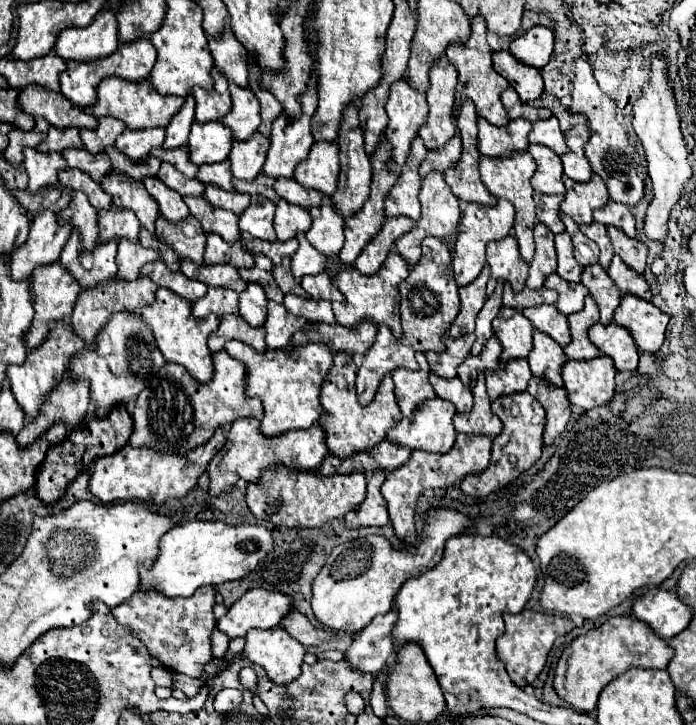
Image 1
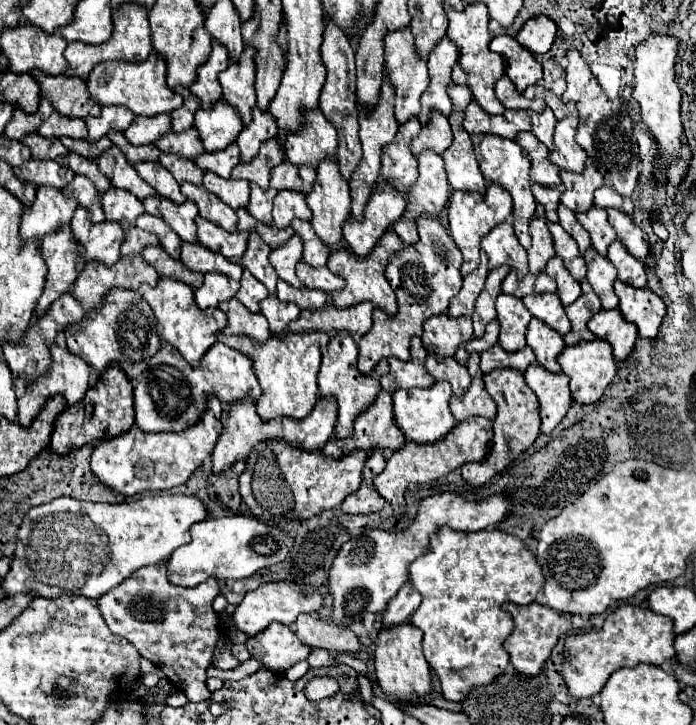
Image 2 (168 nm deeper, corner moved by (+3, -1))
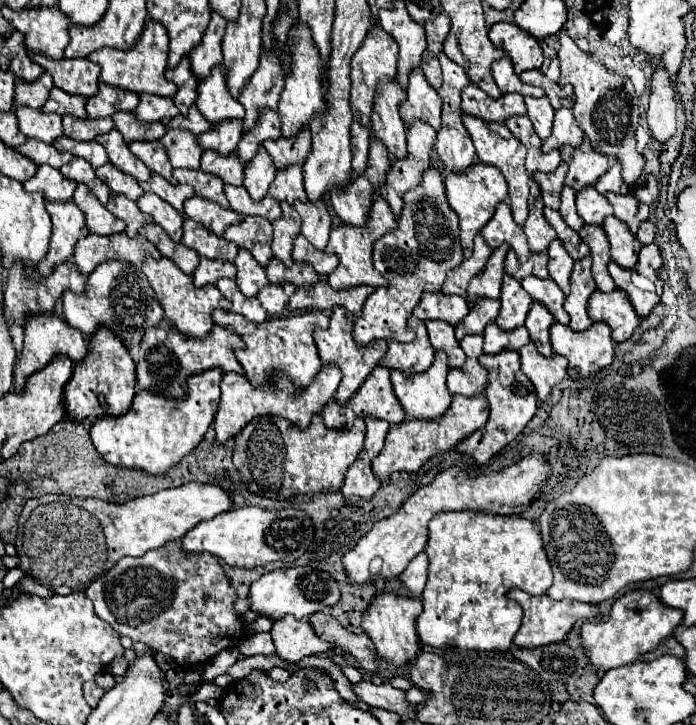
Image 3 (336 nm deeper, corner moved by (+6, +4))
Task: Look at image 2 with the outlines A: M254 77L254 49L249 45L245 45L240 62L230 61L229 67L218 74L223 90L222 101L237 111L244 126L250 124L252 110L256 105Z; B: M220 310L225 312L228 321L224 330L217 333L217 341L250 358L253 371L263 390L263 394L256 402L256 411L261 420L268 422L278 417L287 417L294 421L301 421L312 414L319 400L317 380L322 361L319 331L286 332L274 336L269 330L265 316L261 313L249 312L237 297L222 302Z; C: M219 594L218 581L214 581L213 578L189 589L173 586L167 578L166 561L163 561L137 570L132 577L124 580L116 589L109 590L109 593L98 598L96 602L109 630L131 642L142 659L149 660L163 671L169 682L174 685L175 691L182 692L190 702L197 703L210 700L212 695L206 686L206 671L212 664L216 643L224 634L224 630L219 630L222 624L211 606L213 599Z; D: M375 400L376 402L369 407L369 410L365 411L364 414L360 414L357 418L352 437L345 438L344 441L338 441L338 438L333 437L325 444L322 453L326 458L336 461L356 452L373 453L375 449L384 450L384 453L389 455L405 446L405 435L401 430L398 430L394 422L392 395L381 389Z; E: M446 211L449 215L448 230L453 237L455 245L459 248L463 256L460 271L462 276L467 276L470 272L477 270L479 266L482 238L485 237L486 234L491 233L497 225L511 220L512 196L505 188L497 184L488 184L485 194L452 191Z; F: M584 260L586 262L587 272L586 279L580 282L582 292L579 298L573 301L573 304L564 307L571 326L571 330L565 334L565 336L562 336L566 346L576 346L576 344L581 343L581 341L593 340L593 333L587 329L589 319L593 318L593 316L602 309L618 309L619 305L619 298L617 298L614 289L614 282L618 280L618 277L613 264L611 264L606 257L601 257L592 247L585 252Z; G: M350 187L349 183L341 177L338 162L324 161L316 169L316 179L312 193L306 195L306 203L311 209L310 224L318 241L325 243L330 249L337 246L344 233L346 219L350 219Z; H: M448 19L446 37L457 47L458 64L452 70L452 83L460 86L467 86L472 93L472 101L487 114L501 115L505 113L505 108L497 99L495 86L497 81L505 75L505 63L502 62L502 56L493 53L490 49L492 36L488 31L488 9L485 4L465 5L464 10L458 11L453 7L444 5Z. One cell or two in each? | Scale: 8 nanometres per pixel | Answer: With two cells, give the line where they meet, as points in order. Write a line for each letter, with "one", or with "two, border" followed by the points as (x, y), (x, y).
A: one
B: two, border (222, 331), (228, 334), (247, 336), (257, 342), (267, 341), (272, 335)
C: one
D: one
E: one
F: two, border (586, 278), (594, 293), (602, 308)
G: one
H: one

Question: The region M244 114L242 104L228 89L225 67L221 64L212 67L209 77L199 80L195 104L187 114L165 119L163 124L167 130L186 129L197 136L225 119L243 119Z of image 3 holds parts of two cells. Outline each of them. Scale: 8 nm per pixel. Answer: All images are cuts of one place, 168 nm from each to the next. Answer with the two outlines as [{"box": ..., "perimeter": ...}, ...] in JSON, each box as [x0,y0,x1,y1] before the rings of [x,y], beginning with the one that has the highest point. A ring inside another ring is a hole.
[{"box":[196,65,245,124],"perimeter":[[[216,65],[210,70],[209,77],[199,80],[196,107],[210,123],[218,124],[225,119],[243,119],[245,109],[231,95],[226,81],[224,65]]]},{"box":[163,104,213,136],"perimeter":[[[195,104],[191,105],[186,115],[179,114],[176,117],[165,119],[163,124],[165,124],[167,130],[186,129],[191,131],[194,136],[201,135],[213,125],[213,123],[210,123],[202,116],[202,112],[199,111]]]}]

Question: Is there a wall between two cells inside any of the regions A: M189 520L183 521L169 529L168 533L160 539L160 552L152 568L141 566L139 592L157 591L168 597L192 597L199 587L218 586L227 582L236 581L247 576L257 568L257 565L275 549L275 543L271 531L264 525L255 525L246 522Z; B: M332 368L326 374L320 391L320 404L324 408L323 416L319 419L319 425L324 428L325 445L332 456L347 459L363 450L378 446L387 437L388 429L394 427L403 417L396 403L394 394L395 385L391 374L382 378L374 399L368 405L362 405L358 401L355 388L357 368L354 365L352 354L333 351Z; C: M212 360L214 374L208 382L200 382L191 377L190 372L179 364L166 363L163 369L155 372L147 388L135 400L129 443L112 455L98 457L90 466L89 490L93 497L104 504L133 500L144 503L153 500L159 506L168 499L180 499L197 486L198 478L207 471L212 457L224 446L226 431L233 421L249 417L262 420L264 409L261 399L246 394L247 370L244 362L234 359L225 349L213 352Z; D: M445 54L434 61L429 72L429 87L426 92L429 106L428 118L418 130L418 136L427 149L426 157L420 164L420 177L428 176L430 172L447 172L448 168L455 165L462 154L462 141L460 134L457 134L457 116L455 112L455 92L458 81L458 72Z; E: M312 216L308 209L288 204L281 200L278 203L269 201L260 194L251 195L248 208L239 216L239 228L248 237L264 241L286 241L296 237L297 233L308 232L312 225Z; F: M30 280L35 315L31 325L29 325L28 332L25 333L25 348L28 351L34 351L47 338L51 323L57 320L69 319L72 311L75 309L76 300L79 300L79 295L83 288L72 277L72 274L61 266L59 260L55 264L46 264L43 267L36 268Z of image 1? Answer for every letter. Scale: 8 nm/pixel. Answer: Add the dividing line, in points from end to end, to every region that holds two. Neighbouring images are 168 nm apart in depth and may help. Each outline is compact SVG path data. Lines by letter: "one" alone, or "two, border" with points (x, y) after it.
A: one
B: one
C: two, border (226, 430), (217, 427), (205, 443), (182, 454), (128, 444)
D: two, border (456, 134), (442, 147), (427, 150)
E: two, border (275, 204), (272, 226), (277, 237)
F: one

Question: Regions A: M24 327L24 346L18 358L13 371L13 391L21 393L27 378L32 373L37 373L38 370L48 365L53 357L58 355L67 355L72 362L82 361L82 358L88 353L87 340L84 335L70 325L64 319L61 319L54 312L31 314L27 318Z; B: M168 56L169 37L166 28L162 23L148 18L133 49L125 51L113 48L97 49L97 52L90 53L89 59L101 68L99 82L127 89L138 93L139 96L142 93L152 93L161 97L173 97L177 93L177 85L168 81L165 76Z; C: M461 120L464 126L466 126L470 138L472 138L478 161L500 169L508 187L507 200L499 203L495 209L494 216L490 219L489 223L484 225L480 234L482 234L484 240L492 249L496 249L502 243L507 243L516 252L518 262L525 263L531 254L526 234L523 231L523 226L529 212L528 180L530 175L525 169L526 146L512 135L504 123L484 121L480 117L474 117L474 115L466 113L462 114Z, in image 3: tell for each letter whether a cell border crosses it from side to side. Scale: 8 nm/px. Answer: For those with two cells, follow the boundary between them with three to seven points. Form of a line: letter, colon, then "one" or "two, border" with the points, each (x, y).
A: one
B: one
C: two, border (506, 200), (512, 217), (522, 226)

